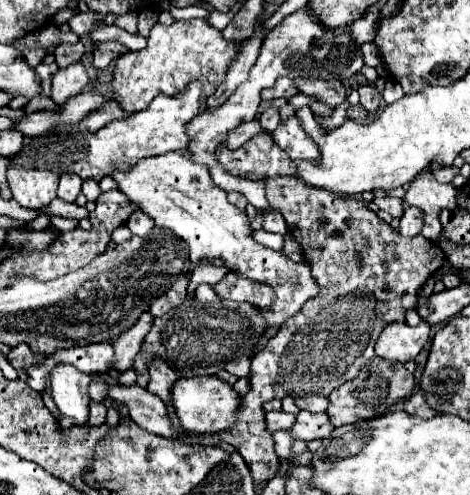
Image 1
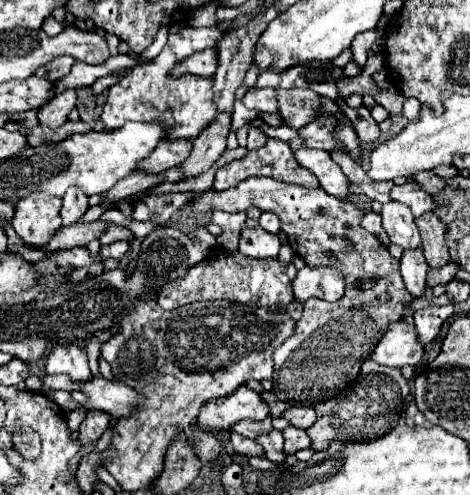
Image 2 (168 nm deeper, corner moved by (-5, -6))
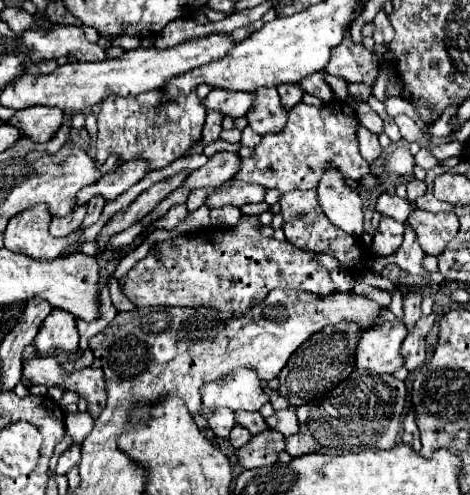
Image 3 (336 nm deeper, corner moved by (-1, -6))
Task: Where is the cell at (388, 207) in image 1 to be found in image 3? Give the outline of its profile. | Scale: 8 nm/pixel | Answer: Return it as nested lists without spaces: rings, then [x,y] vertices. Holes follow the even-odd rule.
[[[382,218],[376,234],[374,234],[374,242],[372,242],[372,248],[376,254],[382,254],[382,256],[388,256],[392,252],[396,252],[402,244],[402,238],[404,238],[404,224],[402,222],[396,222],[392,218]]]

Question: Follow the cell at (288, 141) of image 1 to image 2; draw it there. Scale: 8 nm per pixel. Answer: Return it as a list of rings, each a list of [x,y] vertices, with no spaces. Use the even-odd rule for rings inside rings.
[[[302,146],[294,152],[294,156],[300,166],[308,168],[320,180],[320,186],[328,194],[338,196],[338,198],[348,196],[348,180],[346,180],[344,172],[340,170],[340,166],[330,158],[328,152]]]

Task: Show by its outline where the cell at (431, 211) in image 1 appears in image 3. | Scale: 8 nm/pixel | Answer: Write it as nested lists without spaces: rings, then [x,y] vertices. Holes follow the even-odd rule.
[[[380,194],[376,200],[376,210],[382,216],[390,216],[398,222],[404,222],[408,218],[408,214],[412,212],[412,206],[408,200],[400,198],[400,196],[390,196],[390,194]]]

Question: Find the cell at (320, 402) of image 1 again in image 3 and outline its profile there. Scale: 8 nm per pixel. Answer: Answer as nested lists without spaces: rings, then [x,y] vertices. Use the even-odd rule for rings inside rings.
[[[280,410],[276,412],[274,416],[266,418],[266,424],[270,430],[278,430],[282,432],[284,436],[290,436],[294,432],[298,432],[298,418],[296,418],[296,412],[294,410]]]

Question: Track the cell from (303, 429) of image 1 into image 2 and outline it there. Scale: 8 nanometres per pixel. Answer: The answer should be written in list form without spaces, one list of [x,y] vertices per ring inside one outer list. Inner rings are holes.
[[[288,426],[286,430],[282,430],[282,434],[284,434],[284,452],[286,454],[296,454],[298,450],[310,448],[310,444],[312,444],[304,428]]]

